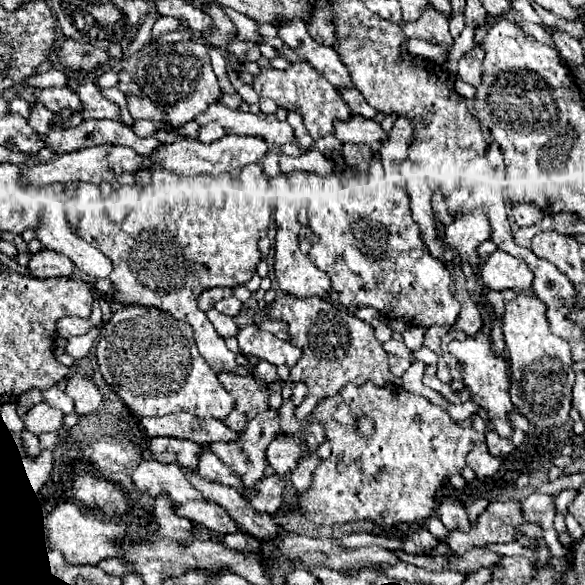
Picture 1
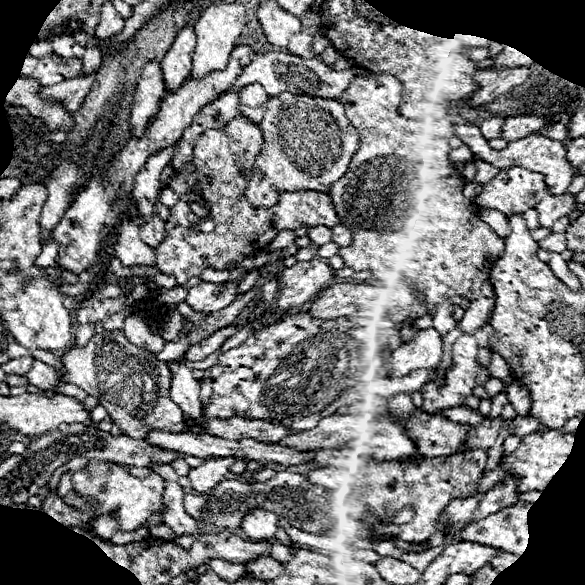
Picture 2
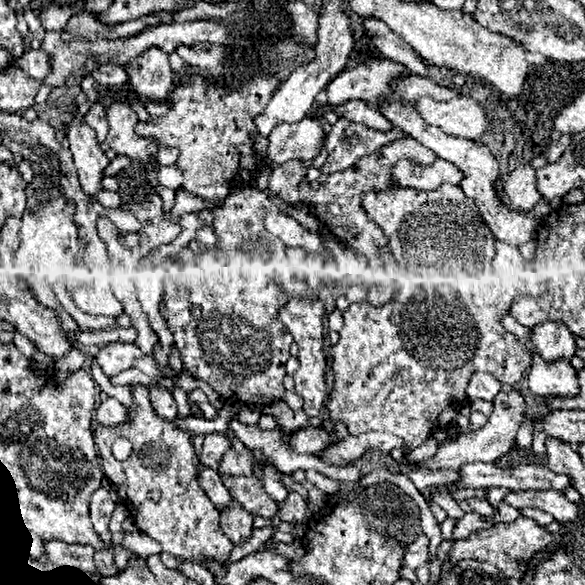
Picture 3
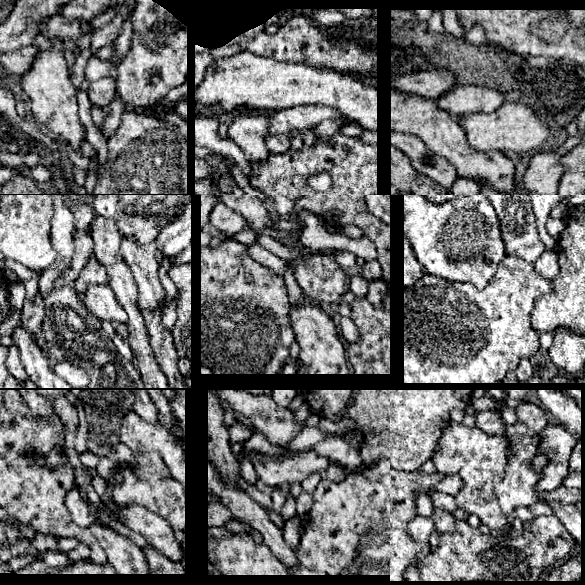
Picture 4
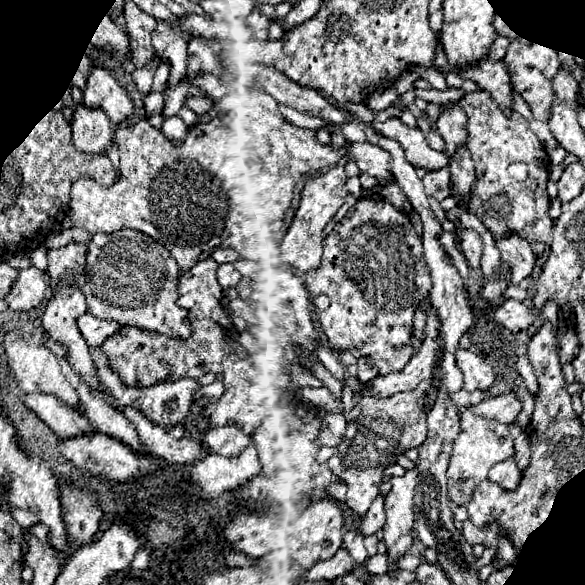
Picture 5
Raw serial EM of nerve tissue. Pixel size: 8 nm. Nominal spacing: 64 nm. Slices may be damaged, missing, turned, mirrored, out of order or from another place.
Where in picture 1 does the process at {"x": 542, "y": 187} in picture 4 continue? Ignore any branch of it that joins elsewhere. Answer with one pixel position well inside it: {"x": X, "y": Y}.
{"x": 86, "y": 398}

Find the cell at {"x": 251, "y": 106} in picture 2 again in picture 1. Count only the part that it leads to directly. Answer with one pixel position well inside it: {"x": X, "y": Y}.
{"x": 185, "y": 424}

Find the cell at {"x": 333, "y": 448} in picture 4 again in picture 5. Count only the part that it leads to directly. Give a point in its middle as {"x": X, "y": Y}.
{"x": 308, "y": 100}

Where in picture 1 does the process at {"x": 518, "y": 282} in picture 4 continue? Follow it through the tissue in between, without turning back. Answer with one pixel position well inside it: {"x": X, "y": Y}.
{"x": 198, "y": 231}

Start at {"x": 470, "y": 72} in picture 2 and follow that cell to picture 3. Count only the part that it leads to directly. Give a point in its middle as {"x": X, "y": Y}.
{"x": 554, "y": 342}

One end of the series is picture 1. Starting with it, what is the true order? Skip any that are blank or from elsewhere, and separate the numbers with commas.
1, 3, 5, 2, 4

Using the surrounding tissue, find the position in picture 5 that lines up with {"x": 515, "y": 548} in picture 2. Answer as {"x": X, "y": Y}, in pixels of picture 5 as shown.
{"x": 549, "y": 66}

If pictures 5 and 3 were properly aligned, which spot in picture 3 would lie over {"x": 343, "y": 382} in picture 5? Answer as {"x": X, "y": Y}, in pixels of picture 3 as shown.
{"x": 196, "y": 230}

